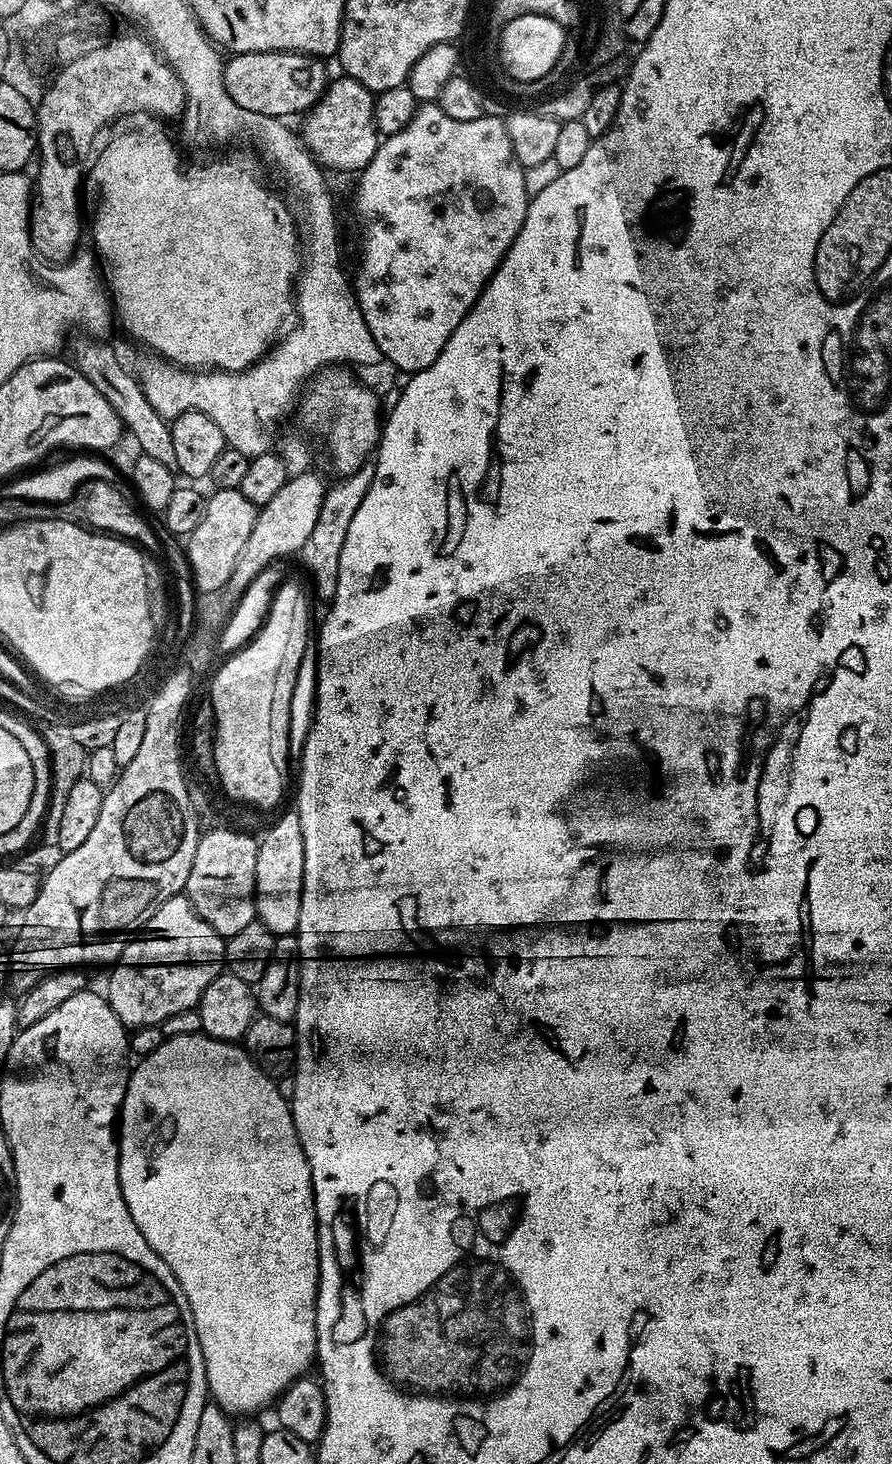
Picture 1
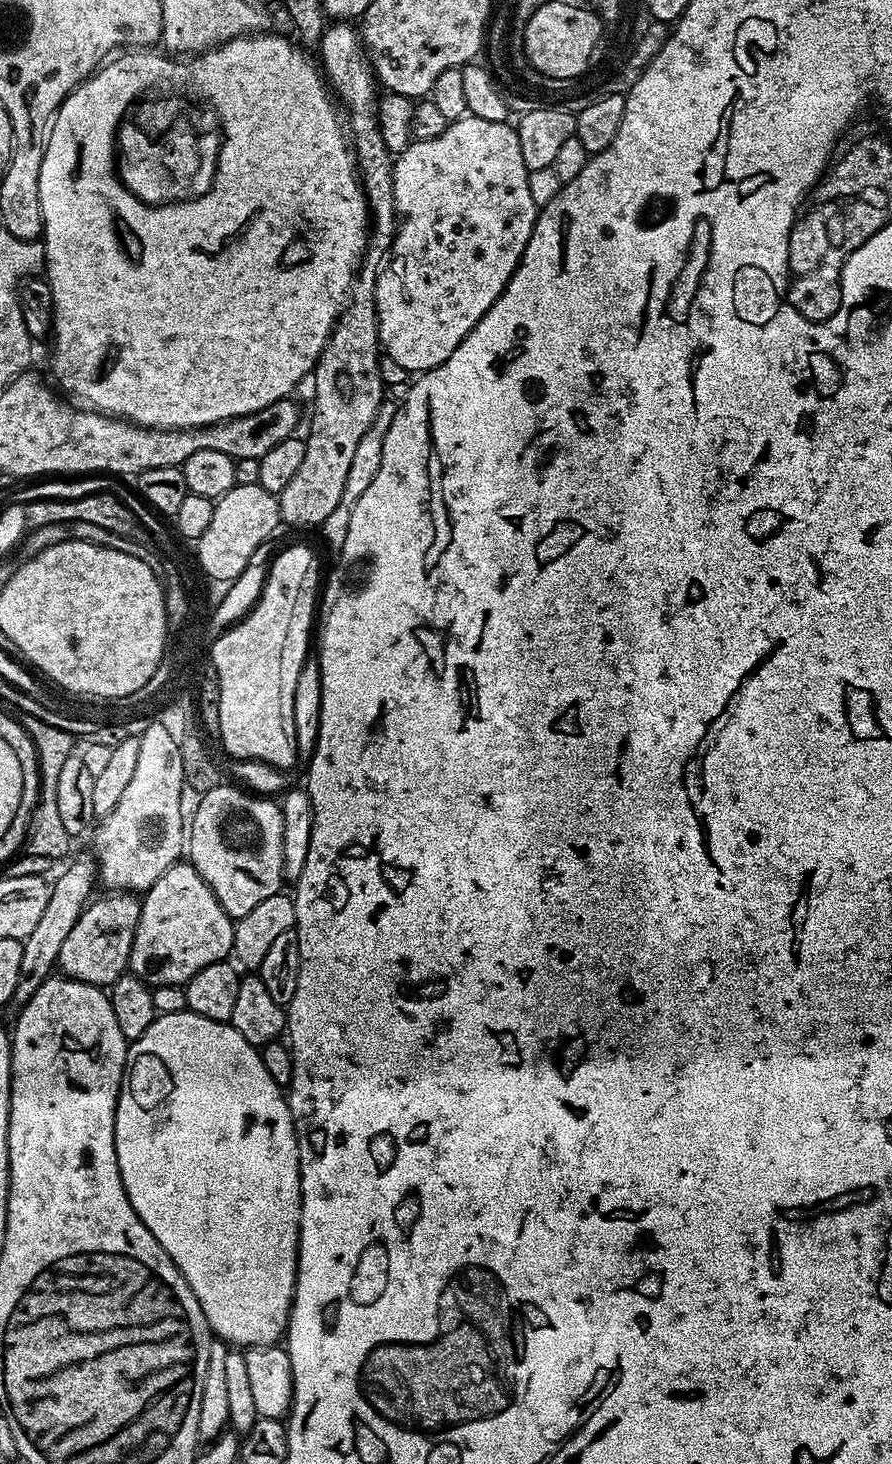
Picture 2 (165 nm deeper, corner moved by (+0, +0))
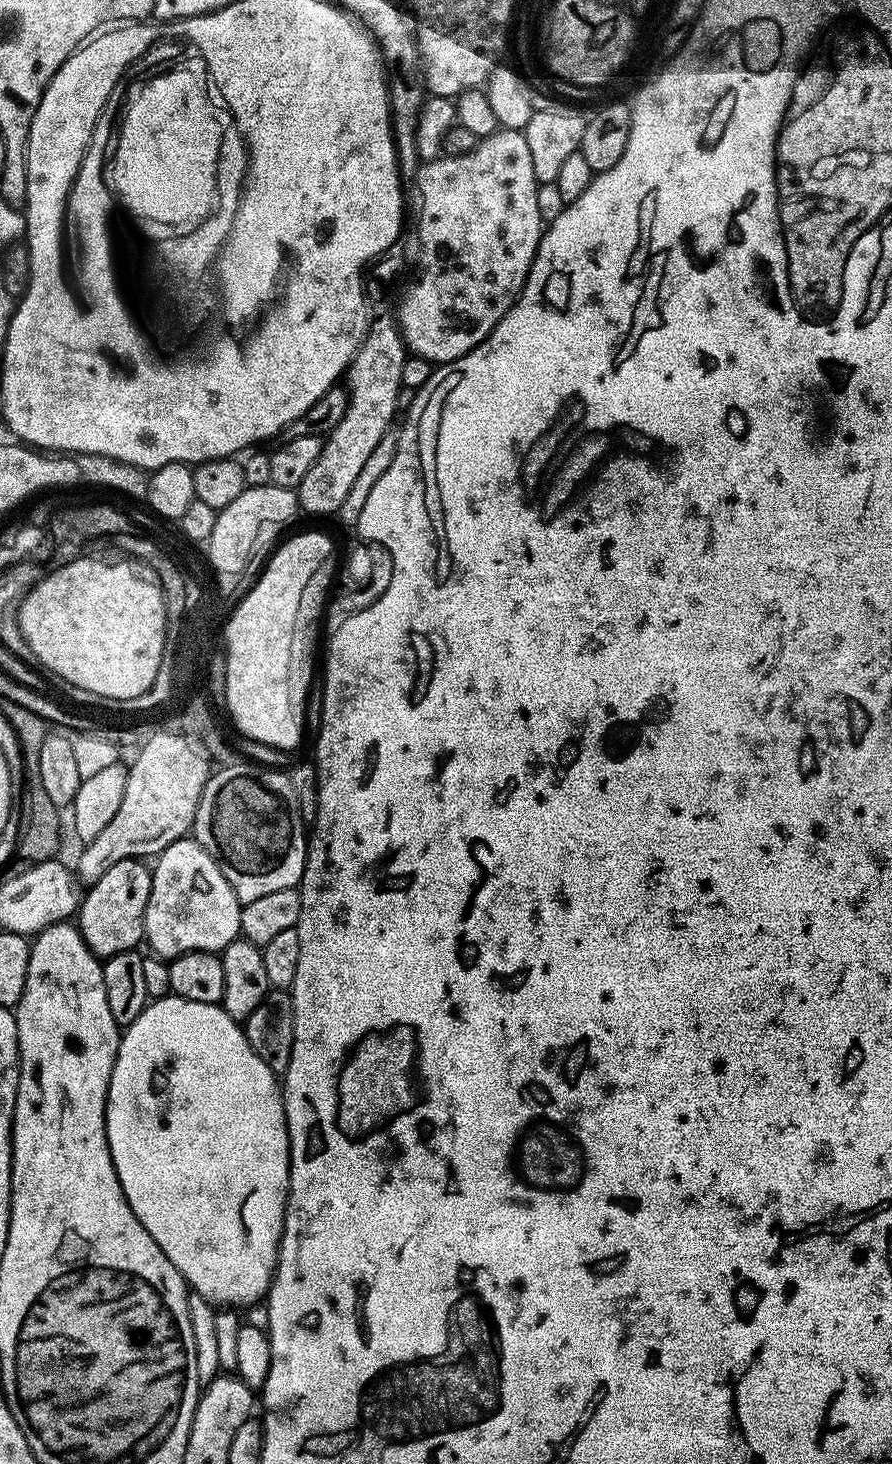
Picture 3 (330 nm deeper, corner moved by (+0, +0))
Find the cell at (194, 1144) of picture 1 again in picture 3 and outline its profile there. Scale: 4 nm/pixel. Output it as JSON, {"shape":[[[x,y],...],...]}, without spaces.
{"shape":[[[175,994],[162,996],[145,1004],[138,1014],[138,1018],[134,1018],[134,1022],[123,1029],[120,1038],[114,1070],[108,1087],[106,1130],[108,1131],[108,1145],[110,1146],[112,1161],[116,1167],[124,1197],[128,1199],[128,1205],[134,1210],[134,1214],[142,1222],[144,1229],[158,1242],[158,1246],[166,1254],[166,1258],[170,1258],[170,1262],[174,1262],[174,1266],[184,1276],[184,1283],[188,1285],[189,1289],[202,1294],[202,1298],[209,1300],[213,1306],[237,1306],[236,1304],[252,1304],[255,1300],[263,1301],[268,1295],[268,1287],[272,1284],[272,1275],[276,1272],[276,1258],[280,1255],[280,1235],[284,1229],[284,1209],[288,1206],[288,1174],[292,1171],[292,1151],[288,1145],[288,1119],[284,1113],[284,1097],[281,1085],[278,1083],[277,1073],[272,1072],[270,1066],[266,1066],[266,1062],[262,1062],[262,1058],[258,1058],[258,1054],[254,1054],[243,1027],[238,1021],[232,1018],[220,1004],[190,1002],[186,998]]]}

